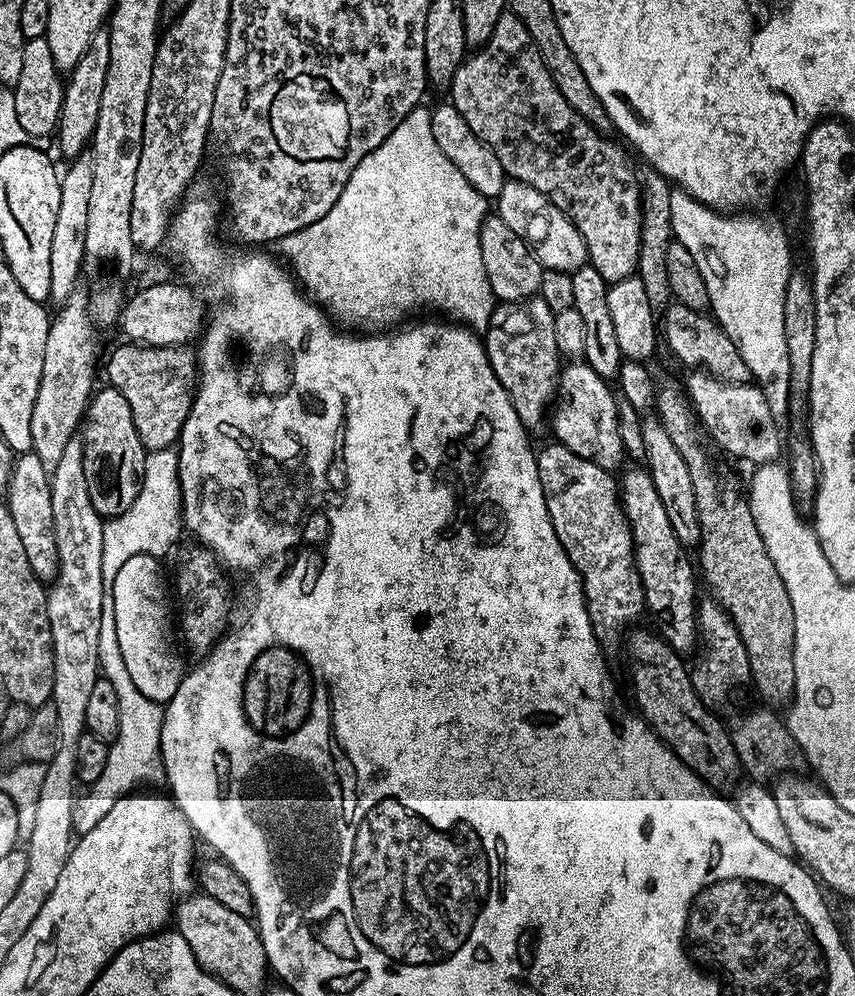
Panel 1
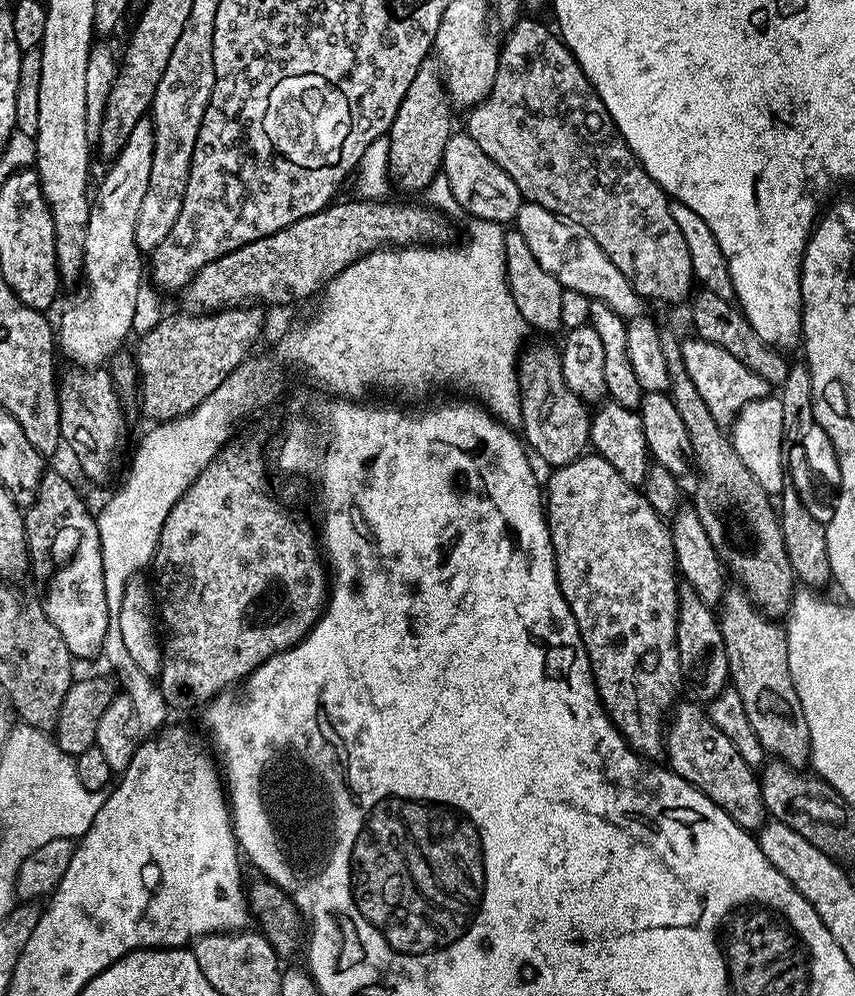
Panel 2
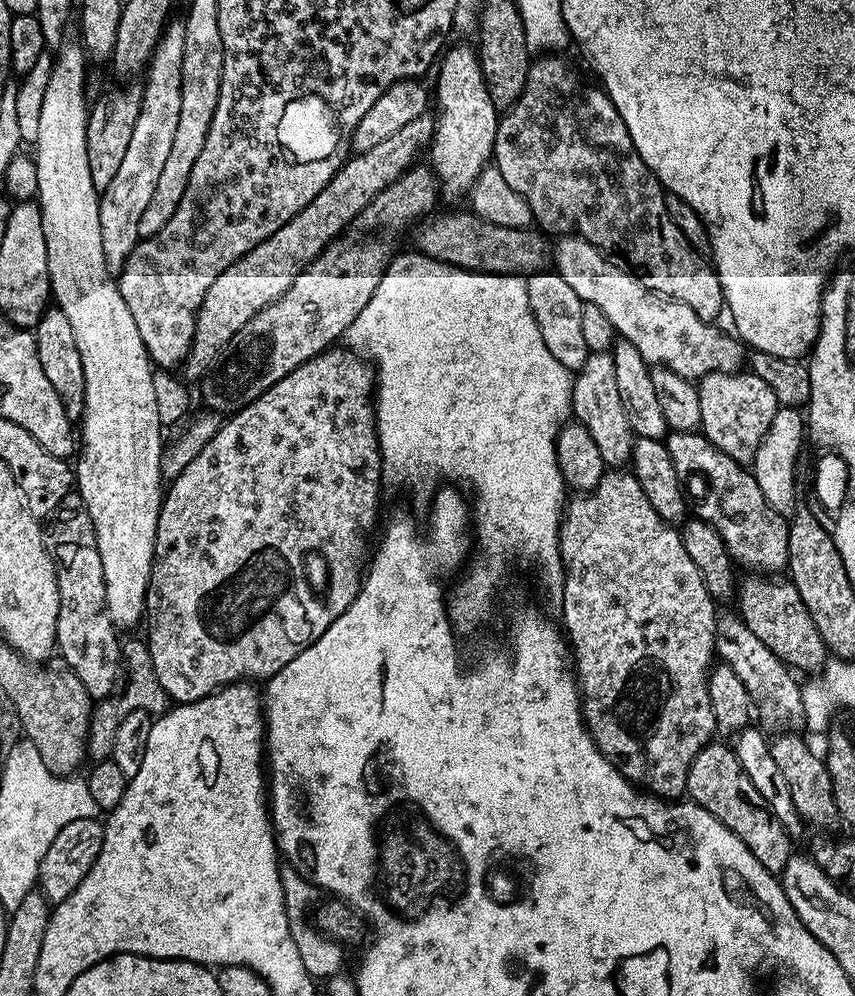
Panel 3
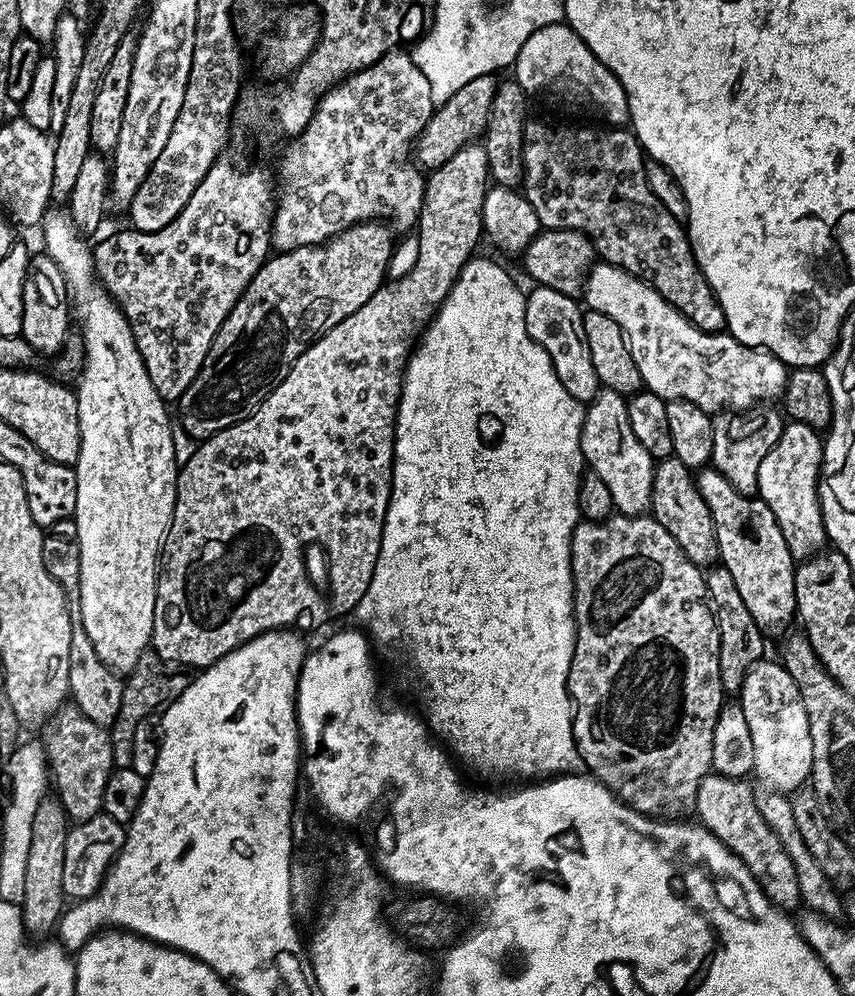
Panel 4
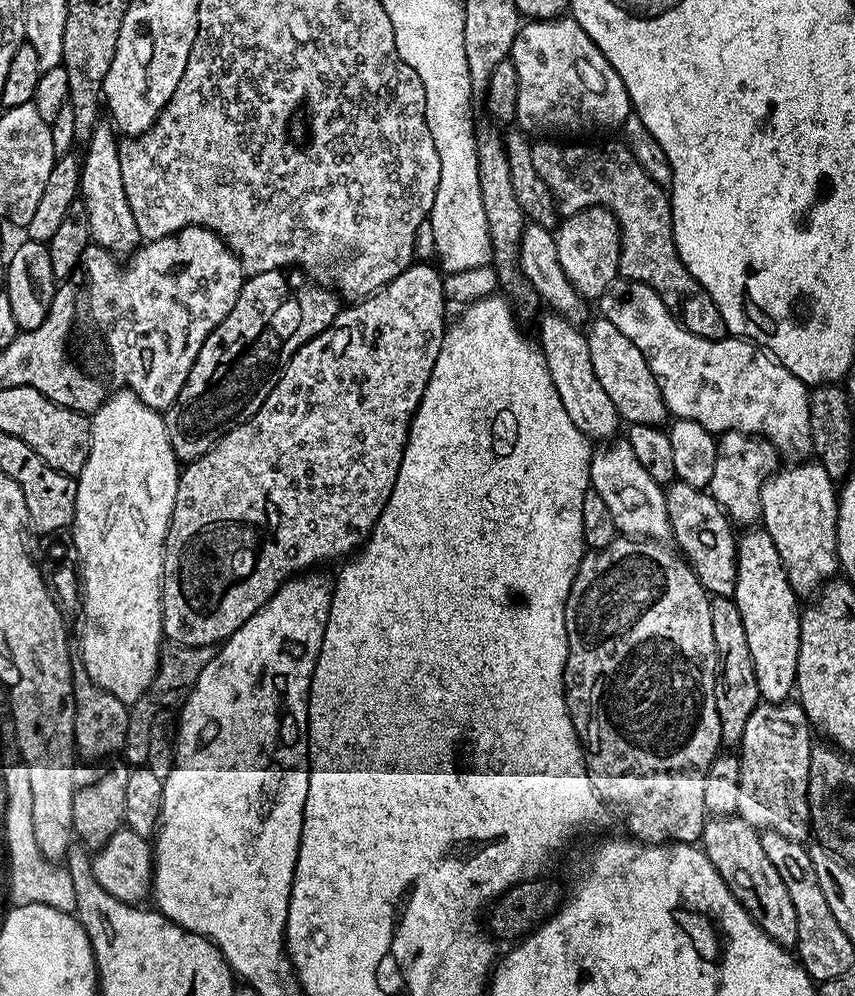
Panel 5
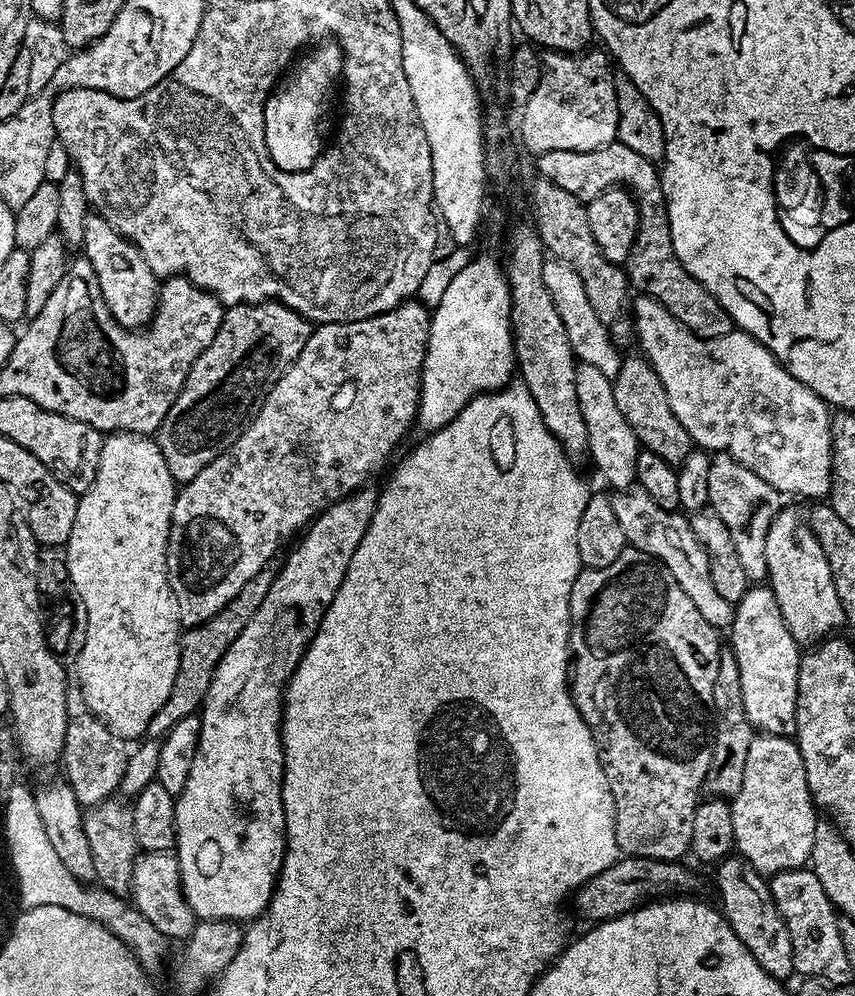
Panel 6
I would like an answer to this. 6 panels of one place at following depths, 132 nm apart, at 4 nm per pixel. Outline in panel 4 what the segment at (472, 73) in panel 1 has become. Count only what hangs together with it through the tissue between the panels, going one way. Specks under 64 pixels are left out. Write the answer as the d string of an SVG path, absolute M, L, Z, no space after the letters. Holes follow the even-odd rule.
M529 119L524 126L524 183L525 198L534 206L541 229L578 230L592 239L597 257L603 263L626 270L647 284L670 306L674 306L698 330L723 333L728 327L726 314L692 253L685 225L658 202L646 178L646 153L635 135L624 126L575 128L572 124L547 124L544 120Z

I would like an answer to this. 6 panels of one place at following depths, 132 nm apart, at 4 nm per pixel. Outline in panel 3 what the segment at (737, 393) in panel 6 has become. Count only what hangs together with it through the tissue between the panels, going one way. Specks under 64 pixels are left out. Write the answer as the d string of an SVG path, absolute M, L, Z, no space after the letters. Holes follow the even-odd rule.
M573 234L561 236L555 243L555 272L562 278L566 278L566 283L574 289L574 294L578 294L578 298L584 304L598 306L598 310L602 310L602 314L606 314L606 318L610 318L610 322L616 327L617 337L630 341L649 366L669 368L674 374L680 374L682 378L699 382L706 374L734 372L743 365L740 364L743 360L745 363L746 352L739 339L733 338L731 335L728 337L726 333L719 332L715 323L702 322L702 318L698 318L698 314L694 314L694 310L690 310L690 306L677 300L670 300L667 296L660 296L657 292L652 292L646 286L642 286L642 282L637 276L631 276L618 266L614 266L590 242Z

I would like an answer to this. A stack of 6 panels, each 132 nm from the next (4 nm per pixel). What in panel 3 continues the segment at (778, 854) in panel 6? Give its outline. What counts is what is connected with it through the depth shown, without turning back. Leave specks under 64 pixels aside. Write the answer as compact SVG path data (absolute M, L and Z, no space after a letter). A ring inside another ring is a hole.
M721 611L716 617L715 655L730 665L738 678L742 678L742 686L746 686L752 699L755 715L760 715L768 724L788 724L791 720L801 719L804 707L800 697L801 685L795 680L797 677L770 651L766 642L761 642L750 631L750 626L746 626L735 611Z

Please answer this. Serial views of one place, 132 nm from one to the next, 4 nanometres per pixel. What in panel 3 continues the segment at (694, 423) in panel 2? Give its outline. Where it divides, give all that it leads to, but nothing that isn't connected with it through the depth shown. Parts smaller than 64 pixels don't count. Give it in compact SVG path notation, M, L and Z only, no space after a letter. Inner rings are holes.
M752 574L749 577L749 580L745 584L743 581L738 588L738 597L740 596L738 615L740 619L746 622L746 626L750 626L750 631L761 642L766 642L770 651L783 664L787 664L789 669L795 670L797 673L819 673L826 663L826 649L818 634L818 626L814 626L814 618L810 618L810 610L806 610L806 602L802 602L802 594L798 594L796 587L784 578L765 578L760 574Z

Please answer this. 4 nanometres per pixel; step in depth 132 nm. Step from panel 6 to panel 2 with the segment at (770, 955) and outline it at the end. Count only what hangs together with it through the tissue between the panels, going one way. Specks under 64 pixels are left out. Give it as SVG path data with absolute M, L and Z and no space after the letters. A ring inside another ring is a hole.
M677 703L670 713L670 723L666 728L667 767L671 768L673 772L677 772L682 778L686 778L686 782L690 782L693 788L706 794L706 798L710 798L710 802L714 802L722 810L726 810L726 814L730 814L730 818L734 818L734 822L738 822L738 826L742 826L753 834L759 833L769 819L768 809L764 807L759 775L745 762L742 754L738 754L738 750L734 750L734 742L730 742L730 738L726 738L726 734L722 734L722 730L718 730L718 726L714 726L714 722L710 722L707 711L699 703L691 703Z

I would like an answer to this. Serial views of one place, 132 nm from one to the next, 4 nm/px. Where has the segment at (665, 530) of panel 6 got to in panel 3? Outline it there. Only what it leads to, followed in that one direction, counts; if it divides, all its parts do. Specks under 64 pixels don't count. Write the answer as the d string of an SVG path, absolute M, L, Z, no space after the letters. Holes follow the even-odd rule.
M611 351L594 352L575 373L572 382L571 415L590 432L595 445L602 454L605 465L624 466L632 459L634 437L628 424L622 398L618 395L618 386L614 382L614 362Z

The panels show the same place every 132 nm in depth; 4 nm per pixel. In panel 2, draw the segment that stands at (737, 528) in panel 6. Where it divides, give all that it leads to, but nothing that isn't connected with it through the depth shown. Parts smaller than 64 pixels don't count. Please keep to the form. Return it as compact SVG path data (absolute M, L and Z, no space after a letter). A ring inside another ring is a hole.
M699 338L685 339L680 345L682 358L686 366L686 374L698 389L698 395L706 401L710 414L714 414L714 422L722 426L730 426L736 420L736 415L750 403L751 400L761 400L769 395L770 386L754 370L746 370L738 358L733 358L722 346L714 346L714 342L706 342Z

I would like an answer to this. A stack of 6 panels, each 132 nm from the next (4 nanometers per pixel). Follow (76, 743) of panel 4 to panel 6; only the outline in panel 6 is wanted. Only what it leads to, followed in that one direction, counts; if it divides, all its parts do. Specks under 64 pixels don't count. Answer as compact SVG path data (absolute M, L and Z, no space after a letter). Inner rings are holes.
M113 798L85 807L84 829L90 842L90 855L94 857L95 883L115 896L127 897L132 887L136 857L141 851L138 838L134 838L134 814L123 799Z

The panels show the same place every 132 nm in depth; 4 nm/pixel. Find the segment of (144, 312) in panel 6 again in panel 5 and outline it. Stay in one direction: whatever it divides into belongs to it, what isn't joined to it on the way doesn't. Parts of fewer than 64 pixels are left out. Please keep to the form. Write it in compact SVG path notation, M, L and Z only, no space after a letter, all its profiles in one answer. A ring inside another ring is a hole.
M100 122L96 125L88 143L83 145L82 159L80 160L80 191L78 198L86 206L86 219L90 222L91 243L104 248L117 258L127 257L136 251L142 243L138 230L138 222L134 222L134 210L130 210L130 202L126 198L126 188L122 186L122 166L120 165L120 144L116 136L118 132L111 123Z

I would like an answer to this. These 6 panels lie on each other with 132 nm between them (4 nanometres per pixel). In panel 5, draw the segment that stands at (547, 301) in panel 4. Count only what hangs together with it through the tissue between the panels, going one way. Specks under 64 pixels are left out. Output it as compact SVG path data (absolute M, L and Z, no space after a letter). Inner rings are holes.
M548 314L540 324L538 343L550 370L550 378L562 398L562 406L566 406L566 414L570 414L574 424L593 441L611 441L617 435L615 432L622 428L622 421L614 402L610 402L606 390L602 390L602 382L598 382L594 362L590 360L587 335L577 325L571 324L565 316Z

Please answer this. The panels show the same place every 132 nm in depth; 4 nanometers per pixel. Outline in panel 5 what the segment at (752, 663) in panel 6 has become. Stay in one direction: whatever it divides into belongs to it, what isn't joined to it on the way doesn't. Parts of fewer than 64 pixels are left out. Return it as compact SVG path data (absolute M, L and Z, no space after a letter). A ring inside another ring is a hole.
M760 526L745 532L748 533L736 541L738 578L734 599L738 610L742 610L742 626L746 626L746 642L750 646L750 658L754 658L760 699L769 704L783 704L796 686L802 608L796 605L798 597L790 586L782 558L778 558L774 538Z

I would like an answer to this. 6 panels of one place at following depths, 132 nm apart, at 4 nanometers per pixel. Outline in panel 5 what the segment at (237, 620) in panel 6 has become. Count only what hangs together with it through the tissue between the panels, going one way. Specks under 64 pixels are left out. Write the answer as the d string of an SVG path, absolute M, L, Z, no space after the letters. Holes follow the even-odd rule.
M171 642L161 643L160 661L156 667L156 679L142 694L142 698L134 701L128 710L128 725L126 726L122 756L129 765L147 765L148 755L150 754L150 746L148 745L150 730L158 720L156 711L159 708L174 707L173 709L175 709L184 697L192 691L193 686L198 682L198 674L202 674L202 670L206 670L206 666L210 666L210 662L215 656L216 648L211 644L206 646L182 646Z

